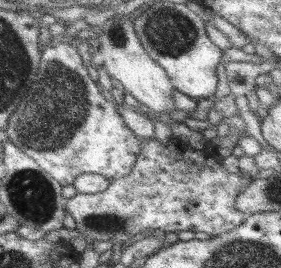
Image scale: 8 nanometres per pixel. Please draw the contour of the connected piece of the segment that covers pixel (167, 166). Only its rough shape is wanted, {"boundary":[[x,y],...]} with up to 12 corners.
{"boundary":[[140,139],[130,171],[67,199],[84,239],[193,231],[248,216],[252,178],[213,141]]}

